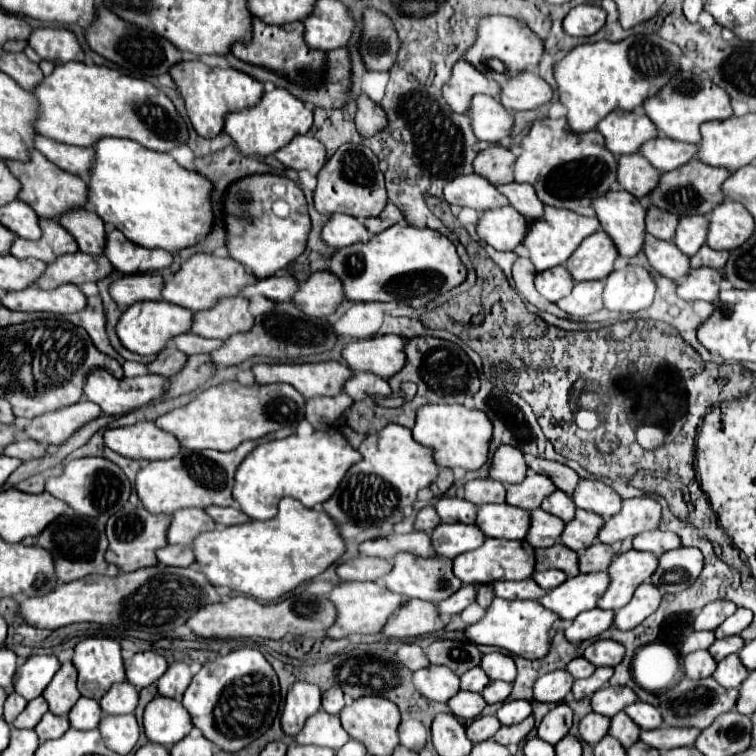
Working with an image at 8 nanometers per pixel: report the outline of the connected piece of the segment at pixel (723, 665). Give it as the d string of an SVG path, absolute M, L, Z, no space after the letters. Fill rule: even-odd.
M732 654L732 656L726 656L724 660L720 660L718 668L712 674L712 678L724 688L738 688L746 680L746 676L748 676L748 670L740 662L738 654Z

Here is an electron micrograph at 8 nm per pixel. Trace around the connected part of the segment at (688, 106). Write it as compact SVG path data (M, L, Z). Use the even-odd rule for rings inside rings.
M676 72L668 80L668 84L664 84L664 88L660 88L660 92L656 96L650 96L642 102L642 108L662 136L680 140L680 142L690 142L690 144L700 142L698 126L702 122L724 120L724 118L732 116L730 98L720 86L716 86L704 74L698 76L698 74L684 74L684 72Z

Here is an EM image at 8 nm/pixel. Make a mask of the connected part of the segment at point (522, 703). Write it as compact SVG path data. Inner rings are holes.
M516 700L516 702L504 702L498 710L498 720L502 724L518 724L526 716L532 714L532 706L528 700Z

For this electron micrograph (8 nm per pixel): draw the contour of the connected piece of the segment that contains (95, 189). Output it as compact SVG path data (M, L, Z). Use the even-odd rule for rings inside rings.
M100 138L92 144L94 164L88 176L88 208L92 208L106 226L120 230L130 242L144 248L162 248L168 252L194 246L200 236L206 236L212 226L210 190L212 184L198 172L186 170L166 152L156 152L124 138Z

